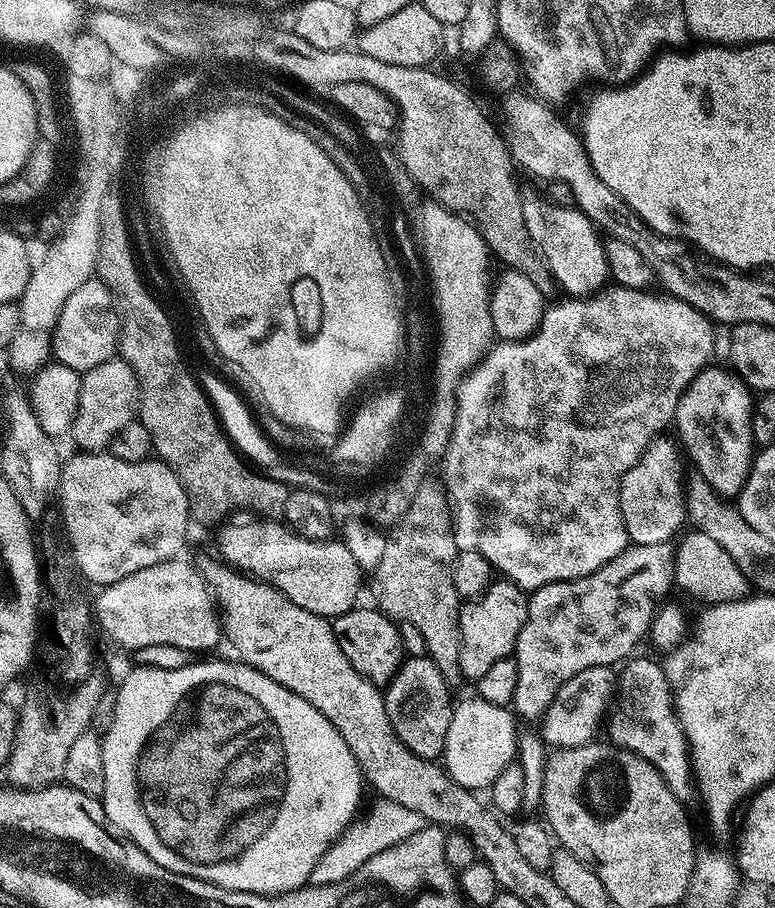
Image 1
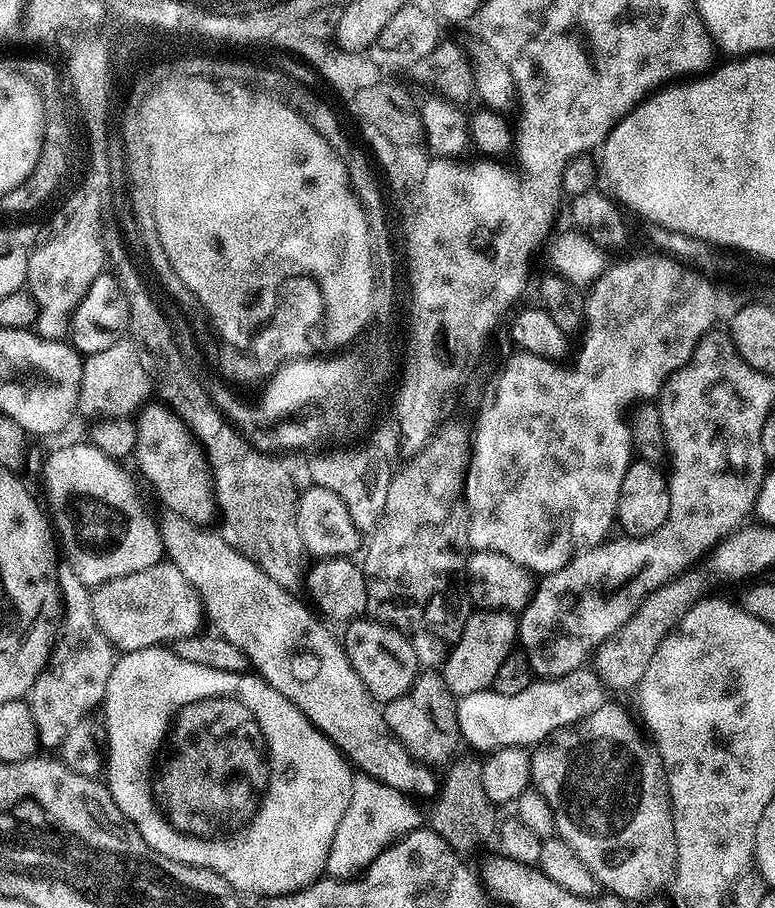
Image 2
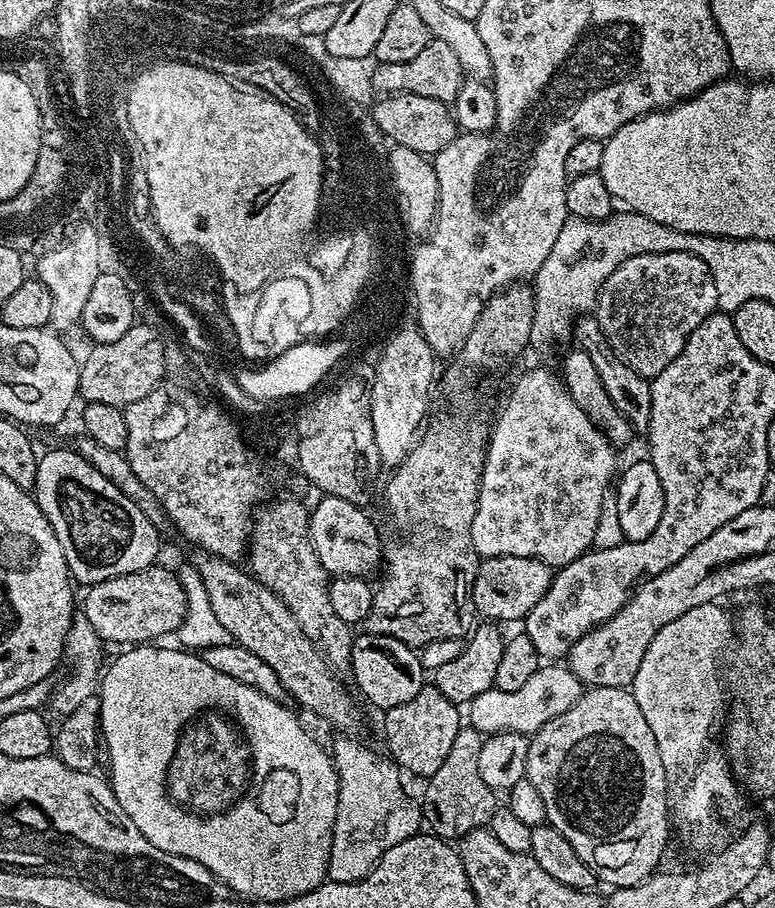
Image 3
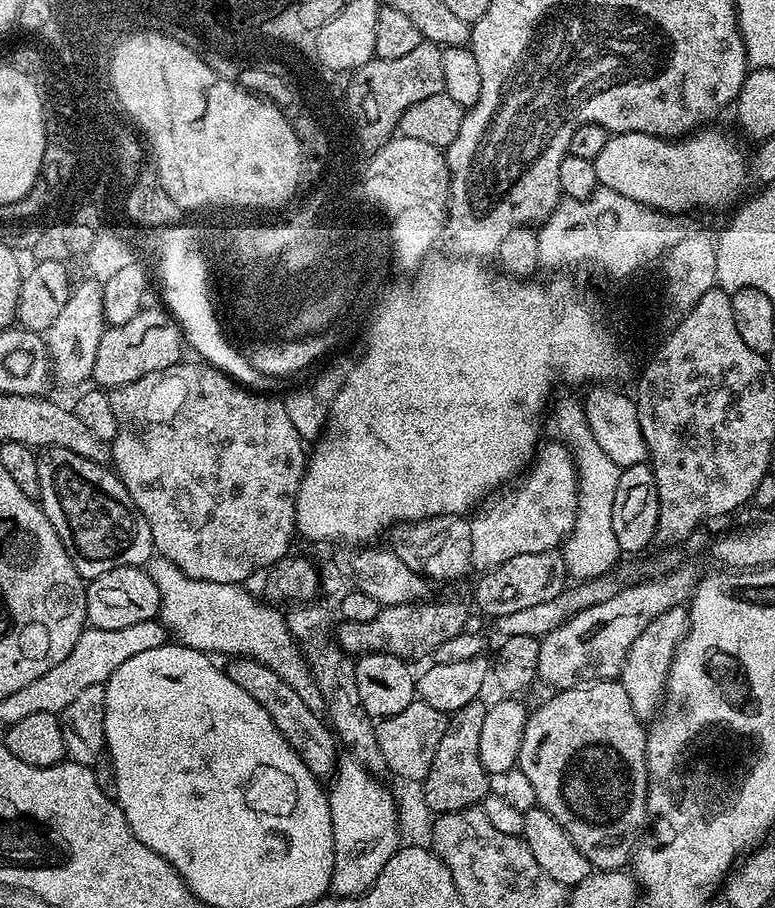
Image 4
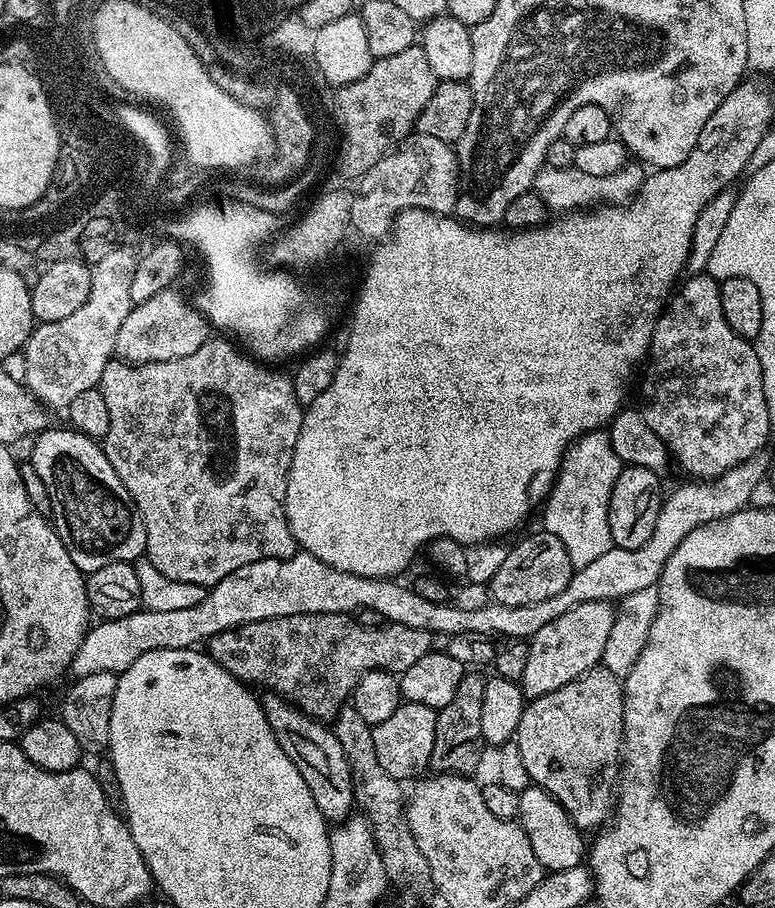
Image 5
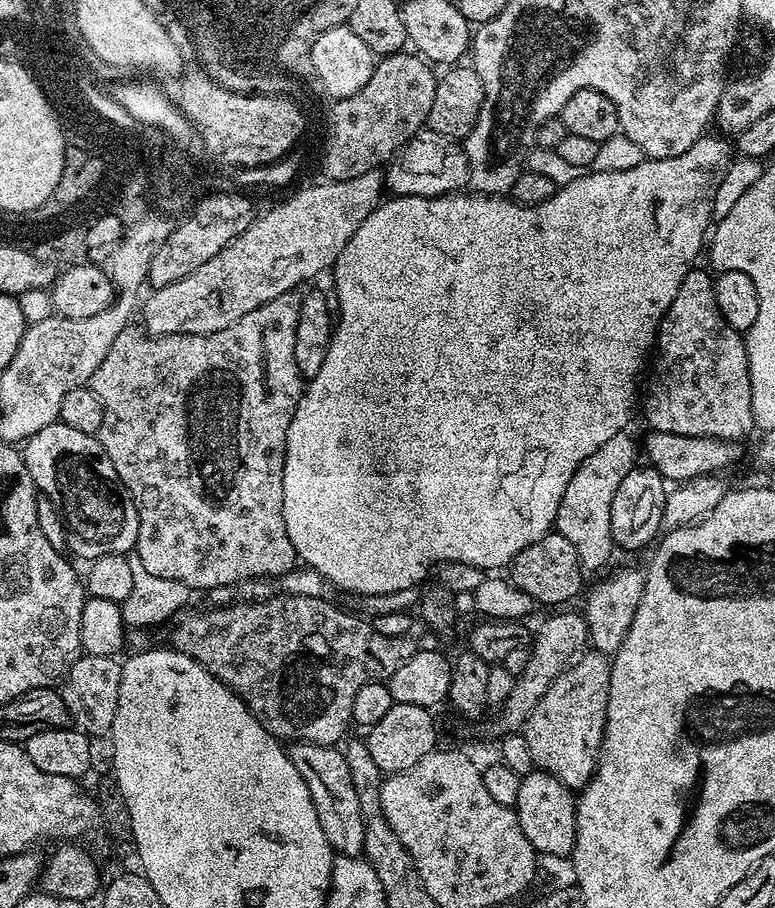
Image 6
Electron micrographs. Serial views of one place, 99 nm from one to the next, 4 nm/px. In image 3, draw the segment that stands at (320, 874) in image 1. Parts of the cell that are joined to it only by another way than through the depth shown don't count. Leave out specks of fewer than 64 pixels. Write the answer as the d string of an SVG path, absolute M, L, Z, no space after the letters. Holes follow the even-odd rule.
M340 734L337 737L332 748L330 744L330 752L334 757L340 789L327 879L333 884L353 884L366 879L390 846L398 846L398 842L421 831L422 808L408 797L400 781L401 769L387 755L379 756L372 749L351 740L351 735Z

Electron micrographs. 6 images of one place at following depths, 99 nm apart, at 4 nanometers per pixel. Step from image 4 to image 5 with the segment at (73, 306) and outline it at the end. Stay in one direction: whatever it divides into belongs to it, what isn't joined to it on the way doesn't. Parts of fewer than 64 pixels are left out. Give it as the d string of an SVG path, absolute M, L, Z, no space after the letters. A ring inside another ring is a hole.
M112 251L111 256L91 266L92 281L88 300L74 314L49 324L37 323L24 343L24 376L22 383L39 403L49 409L67 409L77 394L97 387L108 361L116 351L116 339L126 314L132 309L130 282L134 278L132 256Z

